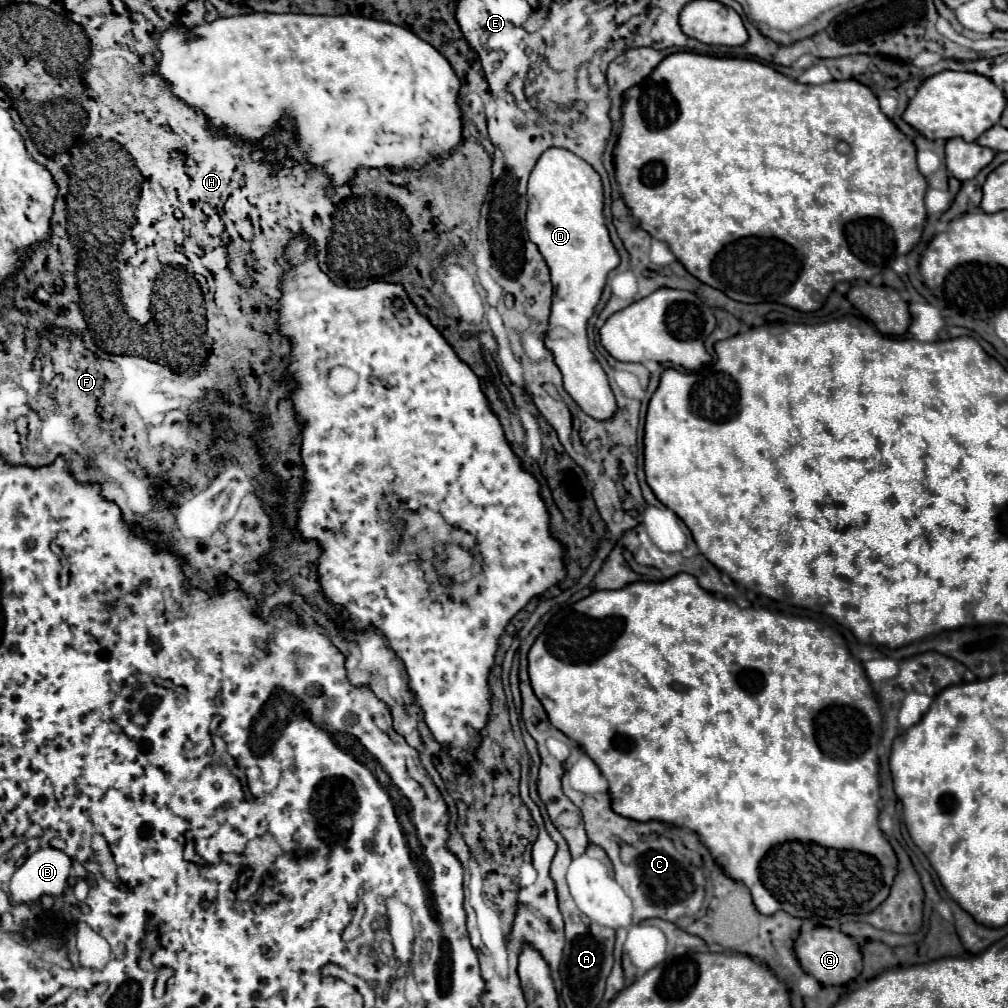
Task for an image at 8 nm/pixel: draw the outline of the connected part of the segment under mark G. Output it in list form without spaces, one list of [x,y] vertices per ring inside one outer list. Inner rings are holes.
[[[814,928],[796,938],[794,950],[804,972],[812,974],[822,986],[844,986],[862,972],[862,954],[860,946],[840,930],[832,928]]]

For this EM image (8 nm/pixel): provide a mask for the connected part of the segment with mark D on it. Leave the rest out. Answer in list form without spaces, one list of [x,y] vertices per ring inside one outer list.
[[[548,148],[536,162],[528,180],[526,226],[530,240],[542,252],[554,284],[552,314],[546,332],[546,348],[554,354],[564,376],[564,388],[572,400],[594,420],[610,420],[616,400],[602,366],[588,346],[586,324],[594,314],[608,272],[620,264],[602,216],[602,180],[598,172],[564,148]]]

